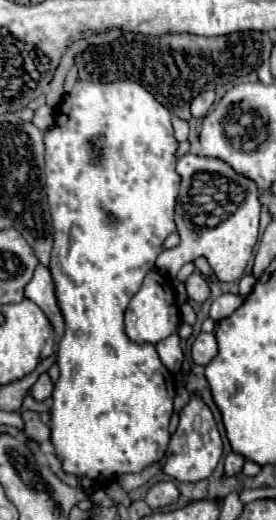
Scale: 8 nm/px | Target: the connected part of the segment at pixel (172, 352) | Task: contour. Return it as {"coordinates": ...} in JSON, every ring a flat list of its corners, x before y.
{"coordinates":[[172,334,170,338,162,340,156,344,156,352,162,360,162,364,172,372,172,374,178,374,180,372,180,366,182,366,182,348,180,348,180,338,178,334]]}

